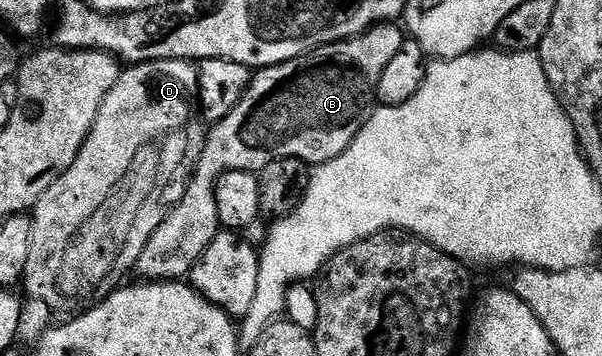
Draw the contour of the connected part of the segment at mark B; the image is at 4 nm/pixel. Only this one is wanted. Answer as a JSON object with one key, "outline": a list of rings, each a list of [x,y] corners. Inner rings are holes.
{"outline":[[[400,24],[374,25],[359,37],[331,43],[322,49],[312,49],[302,57],[256,70],[245,88],[241,102],[231,111],[231,115],[216,122],[208,130],[201,158],[190,176],[183,199],[169,212],[167,219],[159,223],[155,235],[147,239],[147,247],[143,247],[143,255],[139,255],[135,266],[136,276],[141,276],[138,278],[145,283],[181,281],[188,278],[195,263],[199,263],[203,251],[211,247],[221,229],[219,207],[215,207],[215,187],[217,180],[227,171],[257,173],[267,167],[267,163],[284,157],[308,161],[310,166],[316,167],[343,155],[343,151],[351,147],[355,135],[359,135],[378,104],[379,75],[383,75],[383,70],[391,64],[392,57],[399,52],[399,47],[403,47],[406,40]]]}

